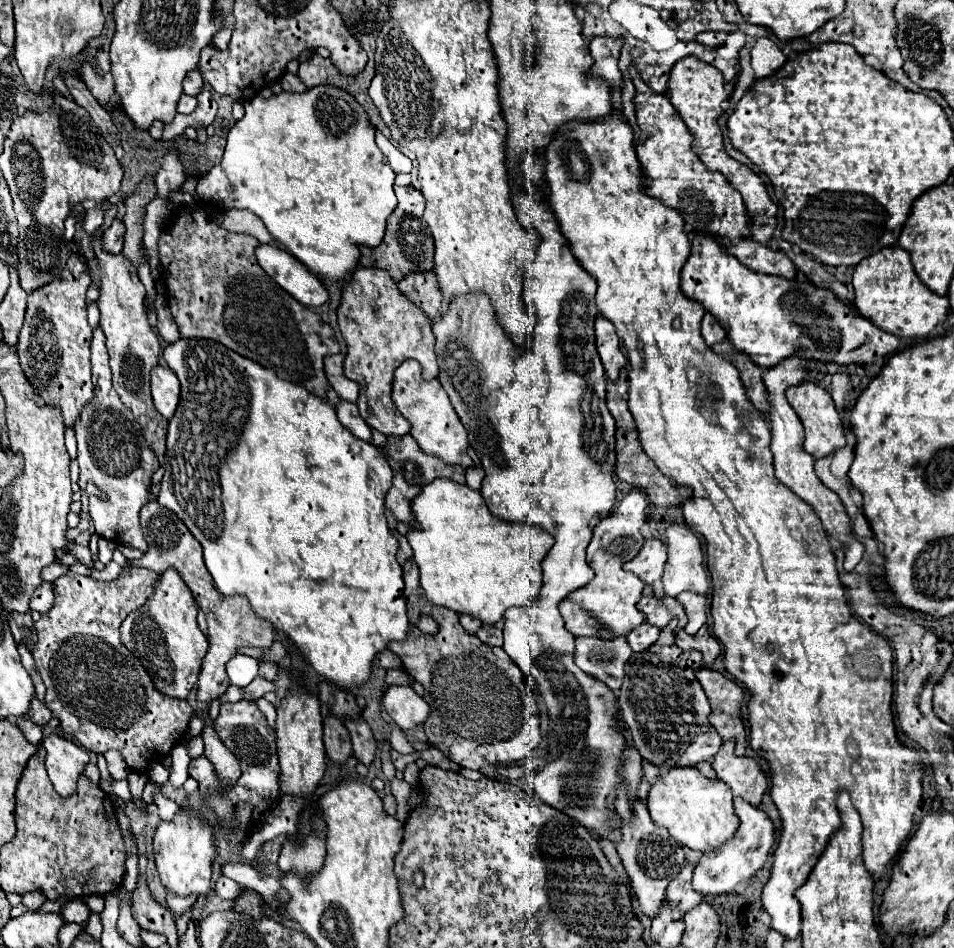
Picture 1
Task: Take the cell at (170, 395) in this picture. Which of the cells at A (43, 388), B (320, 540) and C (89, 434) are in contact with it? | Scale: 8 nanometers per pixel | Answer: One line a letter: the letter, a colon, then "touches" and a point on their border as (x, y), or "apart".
A: apart
B: touches (180, 389)
C: apart

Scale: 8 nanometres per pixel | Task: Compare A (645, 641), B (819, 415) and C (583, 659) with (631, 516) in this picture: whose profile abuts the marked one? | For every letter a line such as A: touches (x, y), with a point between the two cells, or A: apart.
A: touches (634, 628)
B: apart
C: touches (588, 635)

